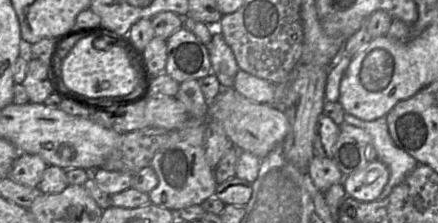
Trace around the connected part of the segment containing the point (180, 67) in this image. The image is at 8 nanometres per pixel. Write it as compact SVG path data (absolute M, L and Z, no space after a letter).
M185 26L169 36L166 44L164 72L177 82L200 80L212 73L207 45Z

